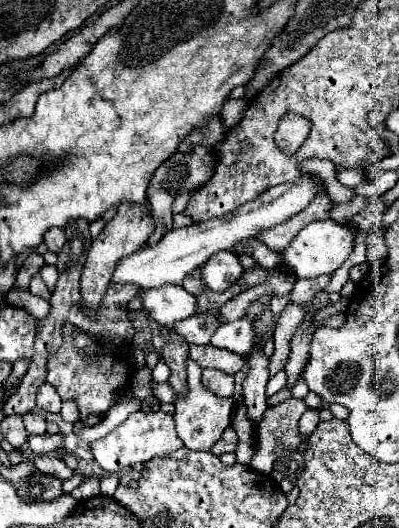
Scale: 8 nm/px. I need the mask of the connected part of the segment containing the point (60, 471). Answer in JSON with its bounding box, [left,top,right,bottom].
[33,455,77,479]

